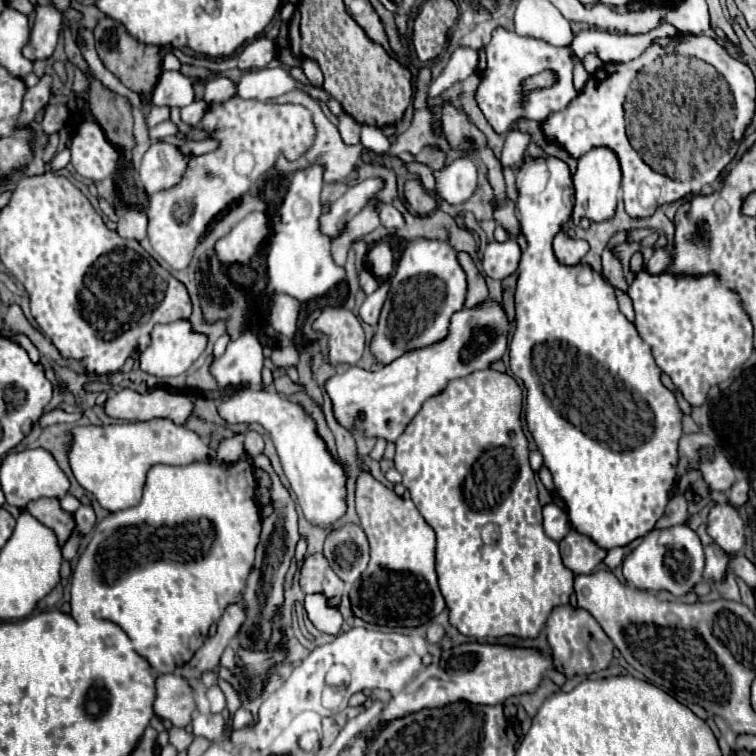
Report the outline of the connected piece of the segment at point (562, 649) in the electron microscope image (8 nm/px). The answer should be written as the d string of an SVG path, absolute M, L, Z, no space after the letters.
M570 604L552 608L552 612L546 620L546 636L548 636L550 648L552 648L556 668L560 672L564 672L568 678L572 678L574 674L586 676L592 672L600 672L612 660L614 644L604 634L600 624L592 618L592 614L588 614L584 608L574 608Z

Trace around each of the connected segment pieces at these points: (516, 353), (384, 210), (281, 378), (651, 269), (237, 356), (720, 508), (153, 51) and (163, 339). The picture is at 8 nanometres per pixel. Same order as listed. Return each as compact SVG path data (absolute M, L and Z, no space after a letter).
M536 156L536 158L524 158L522 164L516 168L516 188L518 188L518 200L516 200L516 208L520 214L520 228L522 234L528 242L526 250L522 252L522 262L518 268L518 286L516 286L516 330L512 334L512 342L510 342L510 368L512 372L524 382L526 388L526 422L528 428L534 436L534 442L538 444L538 450L544 456L544 464L546 468L552 472L554 478L554 486L558 496L564 500L566 508L568 508L568 516L570 522L576 530L580 530L582 534L588 534L598 546L604 546L604 550L616 548L616 546L624 546L628 542L632 542L638 536L648 534L656 520L664 514L664 508L668 504L668 500L672 498L672 486L676 482L676 462L678 462L678 440L682 436L682 412L678 408L678 402L674 398L674 394L670 390L666 390L660 382L660 368L656 366L654 358L652 358L652 350L648 350L648 344L640 342L640 336L636 334L636 326L632 322L626 320L626 316L618 310L618 302L614 296L614 288L604 282L604 278L596 272L592 272L592 280L590 282L580 282L578 276L582 272L582 266L564 266L560 262L556 262L556 256L552 252L552 240L556 236L556 232L562 230L562 224L566 224L572 216L572 208L574 208L574 182L572 182L572 174L570 168L564 160L556 158L556 156Z
M384 204L380 208L380 222L384 228L402 228L404 226L404 218L402 214L392 206L392 204Z
M284 368L274 370L274 388L276 388L282 396L290 396L290 394L296 394L296 392L304 390L302 384L296 384L296 382L292 382L292 380L288 378L288 374L286 374Z
M658 248L658 250L654 250L652 258L644 264L644 270L648 274L656 276L656 274L660 274L668 266L668 262L670 262L670 252L666 248Z
M246 330L228 344L226 352L216 360L214 372L210 364L210 374L214 376L220 388L240 386L240 384L260 386L262 362L264 362L262 344L254 332Z
M716 502L708 512L706 530L712 540L728 554L738 554L744 544L744 520L740 518L738 510L726 502Z
M108 16L98 20L98 24L94 28L94 38L96 38L96 52L102 58L104 66L116 78L120 78L120 82L124 86L128 86L130 90L134 90L142 96L148 96L154 90L154 86L160 78L160 72L162 72L162 54L160 54L158 46L148 46L148 44L138 42L136 38L132 38L128 34L124 24L120 24Z
M176 320L172 324L160 324L152 332L152 342L140 352L140 368L152 376L180 376L184 374L196 358L204 352L208 338L192 330L190 320Z

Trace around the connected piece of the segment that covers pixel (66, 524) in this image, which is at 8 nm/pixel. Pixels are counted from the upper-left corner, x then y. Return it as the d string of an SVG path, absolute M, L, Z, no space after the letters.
M38 498L32 500L26 510L44 526L48 526L50 530L54 530L56 538L60 538L60 546L64 546L64 542L72 536L74 532L74 514L64 512L60 508L60 500L58 498Z

